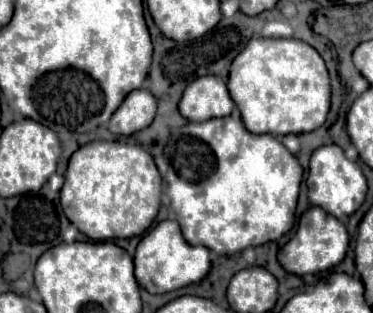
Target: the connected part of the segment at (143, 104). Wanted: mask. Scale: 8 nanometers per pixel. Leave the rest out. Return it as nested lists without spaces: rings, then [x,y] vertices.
[[[136,89],[124,99],[110,119],[108,129],[114,135],[132,135],[146,129],[156,115],[156,99],[148,89]]]

